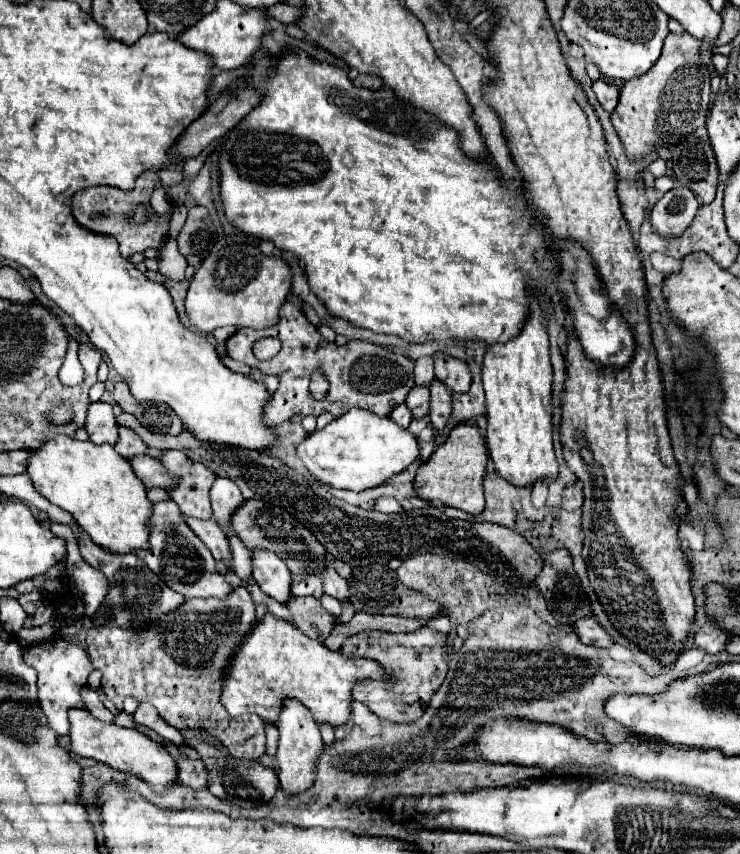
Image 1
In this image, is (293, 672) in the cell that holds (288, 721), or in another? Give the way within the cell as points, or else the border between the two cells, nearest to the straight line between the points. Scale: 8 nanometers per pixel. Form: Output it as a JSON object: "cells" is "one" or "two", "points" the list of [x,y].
{"cells":"two","points":[[276,725],[282,701],[286,697],[293,697],[301,701],[313,713],[314,719],[320,725]]}

